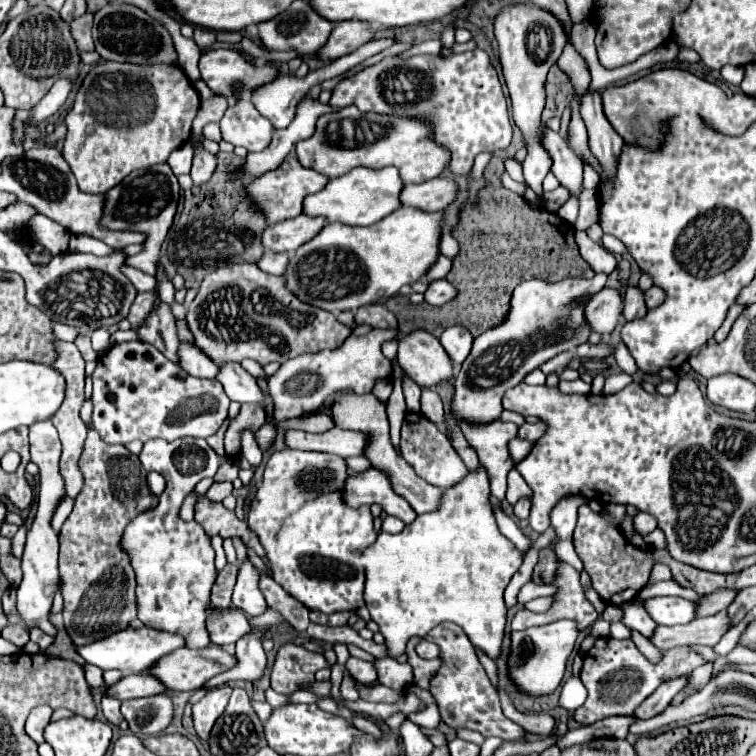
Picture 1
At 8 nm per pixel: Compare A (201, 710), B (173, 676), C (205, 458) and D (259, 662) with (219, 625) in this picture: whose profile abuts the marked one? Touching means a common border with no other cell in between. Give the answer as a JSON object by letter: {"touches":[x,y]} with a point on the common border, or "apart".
{"A":"apart","B":{"touches":[219,645]},"C":{"touches":[207,625]},"D":{"touches":[242,637]}}

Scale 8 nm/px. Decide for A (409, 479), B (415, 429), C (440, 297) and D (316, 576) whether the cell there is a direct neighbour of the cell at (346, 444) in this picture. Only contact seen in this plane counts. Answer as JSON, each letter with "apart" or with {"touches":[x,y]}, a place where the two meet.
{"A":{"touches":[355,432]},"B":"apart","C":"apart","D":{"touches":[317,451]}}

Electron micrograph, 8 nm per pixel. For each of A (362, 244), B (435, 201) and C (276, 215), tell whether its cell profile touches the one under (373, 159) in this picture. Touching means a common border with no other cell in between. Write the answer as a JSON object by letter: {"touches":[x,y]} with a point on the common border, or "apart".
{"A":"apart","B":{"touches":[423,181]},"C":{"touches":[309,167]}}

